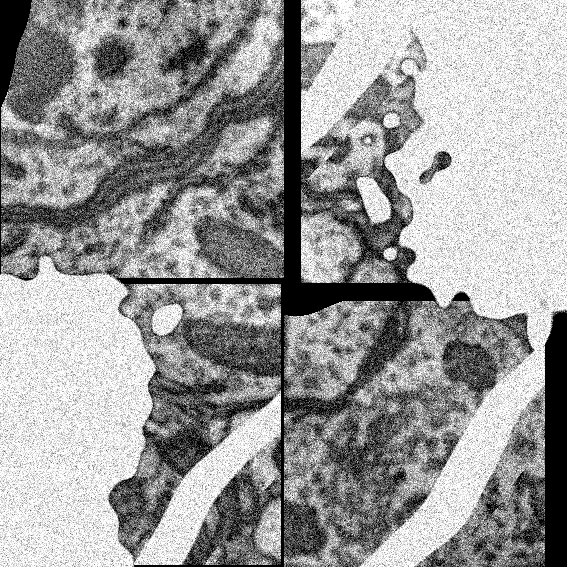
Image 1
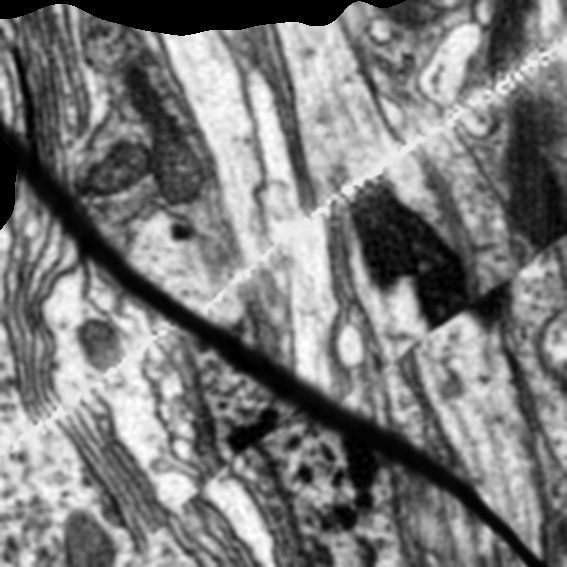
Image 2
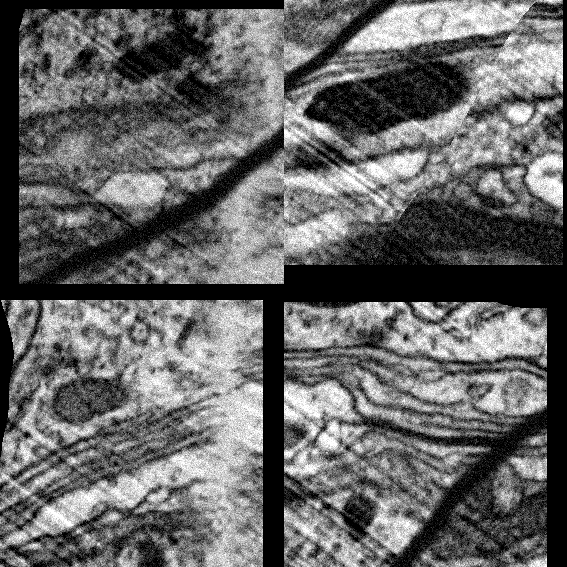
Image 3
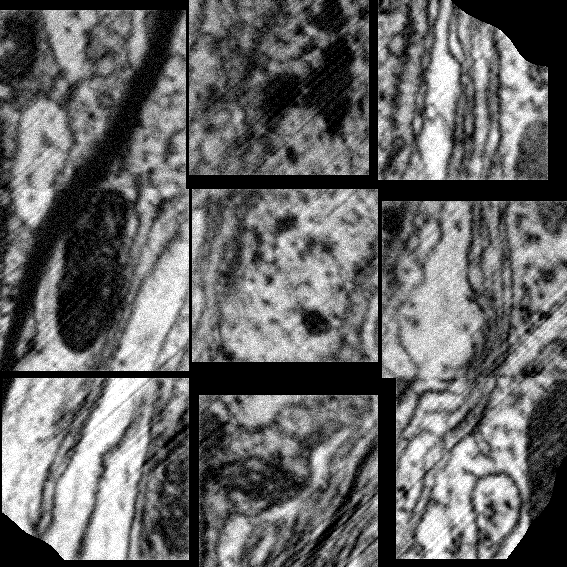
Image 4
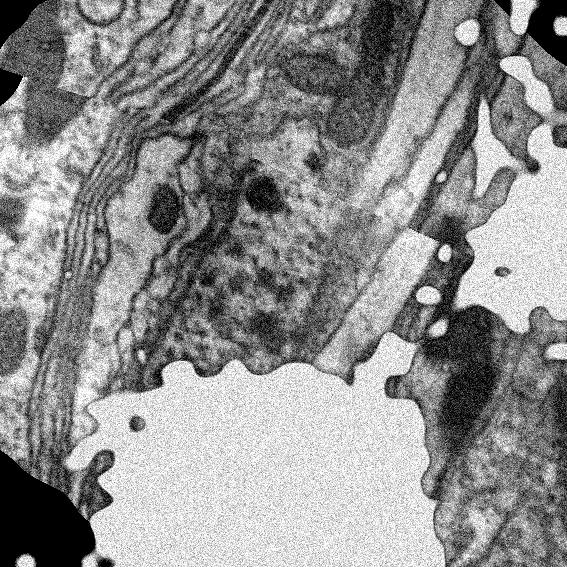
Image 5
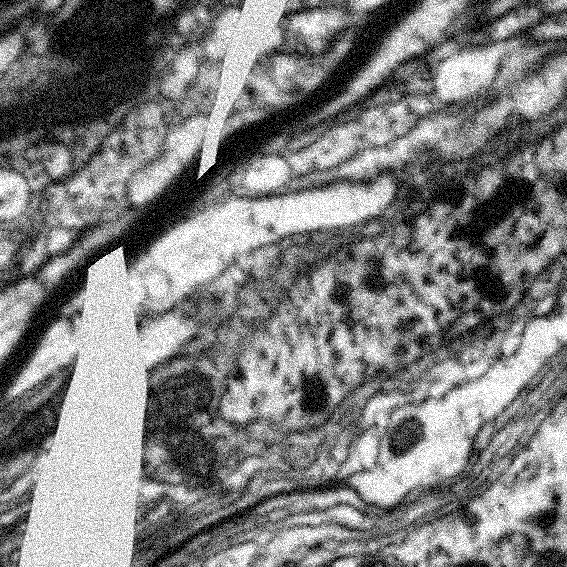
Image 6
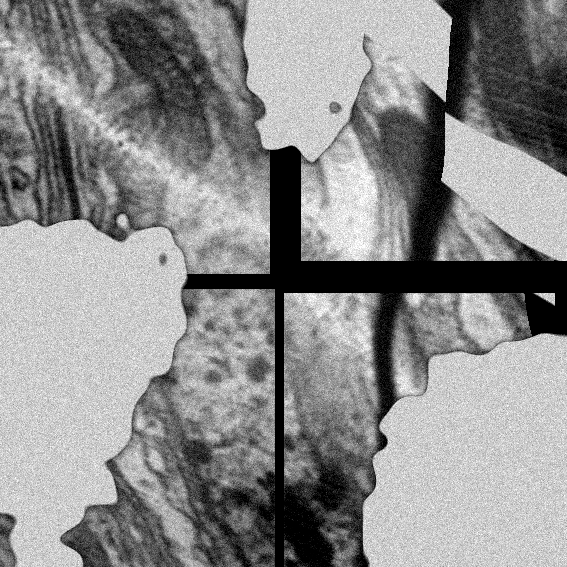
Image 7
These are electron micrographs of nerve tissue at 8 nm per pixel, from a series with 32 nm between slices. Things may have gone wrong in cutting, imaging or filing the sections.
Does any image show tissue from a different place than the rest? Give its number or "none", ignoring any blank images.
1

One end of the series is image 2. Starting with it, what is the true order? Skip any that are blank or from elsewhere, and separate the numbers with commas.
2, 5, 6, 3, 7, 4

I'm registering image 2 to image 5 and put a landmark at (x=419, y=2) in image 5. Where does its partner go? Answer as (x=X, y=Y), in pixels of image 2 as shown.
(x=153, y=39)

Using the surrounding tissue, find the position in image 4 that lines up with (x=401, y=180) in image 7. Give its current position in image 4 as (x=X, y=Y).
(x=114, y=281)

